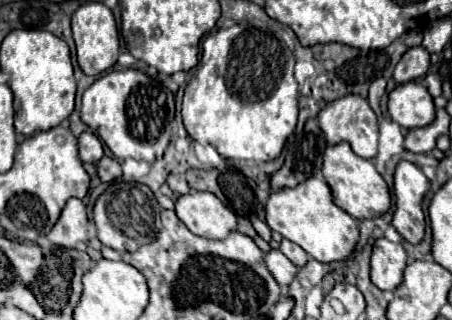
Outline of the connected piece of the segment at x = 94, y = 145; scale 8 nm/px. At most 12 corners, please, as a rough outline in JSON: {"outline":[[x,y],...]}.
{"outline":[[92,132],[78,136],[82,162],[96,164],[102,156],[102,142]]}

